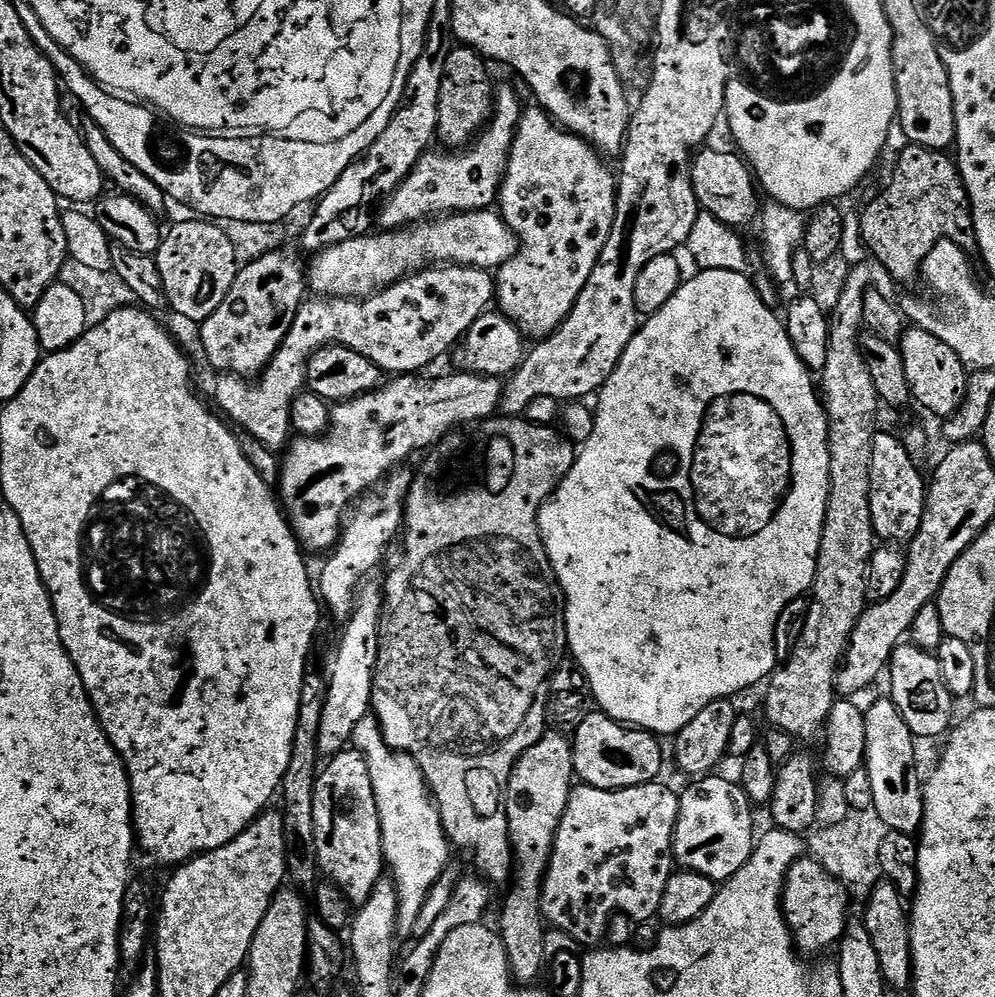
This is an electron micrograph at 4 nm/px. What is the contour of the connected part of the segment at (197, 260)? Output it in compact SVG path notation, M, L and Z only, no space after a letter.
M192 218L165 231L159 250L154 254L169 309L186 320L201 324L225 301L239 267L234 246L217 223Z

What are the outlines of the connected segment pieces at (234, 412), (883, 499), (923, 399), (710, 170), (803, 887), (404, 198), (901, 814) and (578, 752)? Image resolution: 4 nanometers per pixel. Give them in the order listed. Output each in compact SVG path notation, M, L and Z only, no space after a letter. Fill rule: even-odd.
M429 266L413 272L388 288L381 288L375 294L363 298L308 298L301 304L286 338L271 362L255 378L224 374L214 387L219 411L237 429L252 435L277 454L289 447L293 435L292 403L306 388L308 363L318 350L331 344L341 344L374 362L384 374L420 374L427 364L439 356L451 353L463 341L464 335L474 326L478 317L489 311L494 300L494 276L491 271L467 266Z
M884 430L877 431L870 462L870 514L877 537L896 546L911 542L922 522L925 495L925 477L910 462L901 437L891 436Z
M912 326L898 341L902 366L906 368L906 378L912 391L912 400L920 403L928 412L939 418L947 418L960 409L964 392L968 388L969 373L954 350L932 337L926 330Z
M697 151L692 157L692 185L701 209L718 218L718 222L728 228L744 230L747 224L755 225L762 208L762 200L756 197L758 184L752 169L735 151L704 151Z
M801 858L792 863L782 889L782 915L794 933L795 947L801 953L835 949L839 945L844 929L850 923L848 898L848 888L832 877L818 861Z
M504 88L495 93L492 115L484 129L475 140L459 150L429 150L416 163L412 173L394 190L394 194L385 199L379 213L378 224L384 230L399 230L427 221L429 218L439 218L453 212L483 212L491 209L497 203L500 194L500 184L504 181L504 171L508 165L508 155L512 149L512 139L520 121L522 103L516 97L512 88Z
M891 698L876 700L864 712L866 750L863 769L868 772L873 790L872 808L893 832L916 834L924 822L924 789L921 777L916 777L917 737L902 718Z
M593 710L577 726L571 741L574 776L581 784L589 784L602 790L622 790L651 784L661 779L660 771L664 768L661 741L642 728L619 724L602 711Z

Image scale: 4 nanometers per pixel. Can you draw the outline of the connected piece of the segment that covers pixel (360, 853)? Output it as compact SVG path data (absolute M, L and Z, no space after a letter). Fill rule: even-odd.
M355 748L344 749L331 757L325 766L317 775L312 806L318 868L327 879L336 883L353 907L359 908L369 900L376 884L383 879L386 870L384 847L381 840L381 820L378 818L373 783L370 782L369 767L366 766L364 755Z

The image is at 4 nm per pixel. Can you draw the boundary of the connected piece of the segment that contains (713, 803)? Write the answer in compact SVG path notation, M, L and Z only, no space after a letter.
M716 775L693 779L689 783L692 785L679 793L680 813L672 839L672 855L683 871L697 872L711 880L723 882L738 874L750 858L754 847L754 805L735 779L723 780Z

